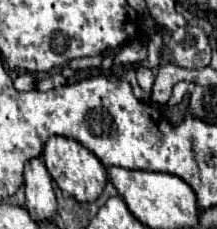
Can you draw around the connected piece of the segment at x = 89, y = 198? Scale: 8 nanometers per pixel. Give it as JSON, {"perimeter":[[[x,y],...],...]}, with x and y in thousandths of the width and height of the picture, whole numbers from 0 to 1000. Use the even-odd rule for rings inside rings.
{"perimeter":[[[230,594],[203,638],[194,690],[212,707],[230,769],[258,786],[267,821],[286,838],[332,847],[359,882],[433,882],[470,847],[470,830],[498,795],[498,760],[488,760],[479,716],[406,646],[387,646],[369,620],[350,620],[332,603]]]}

